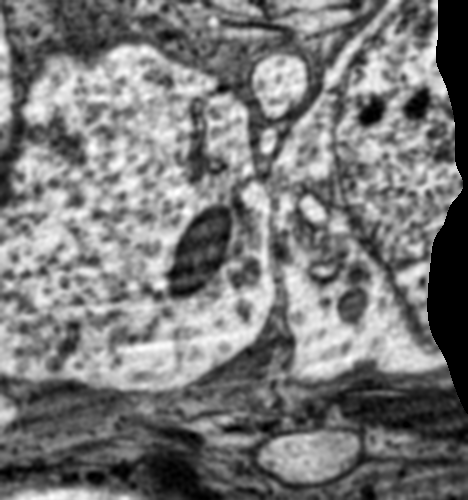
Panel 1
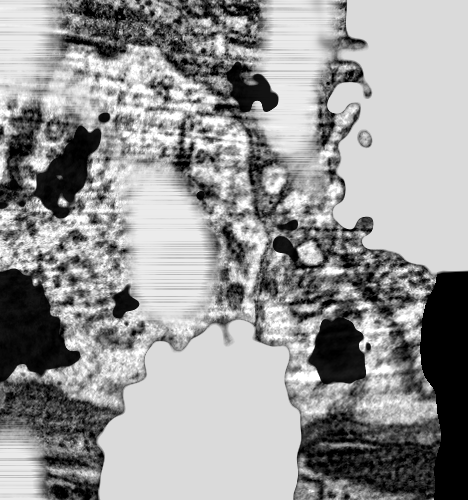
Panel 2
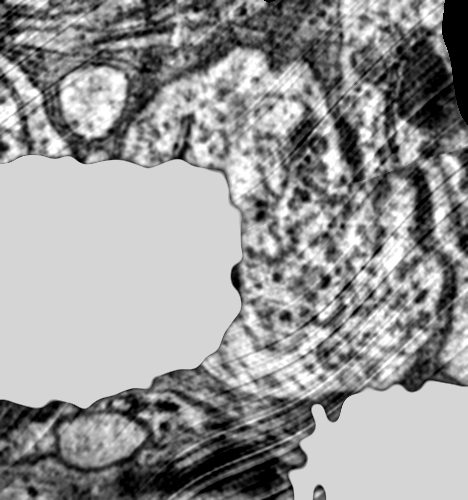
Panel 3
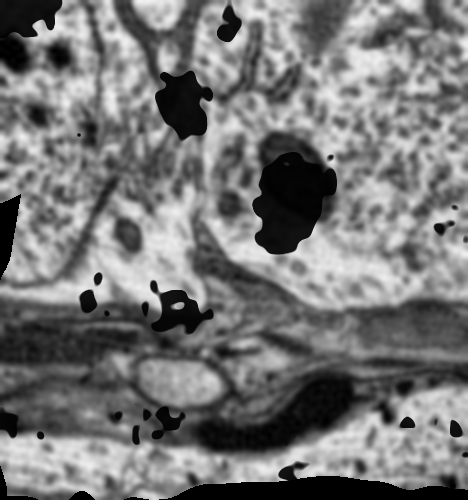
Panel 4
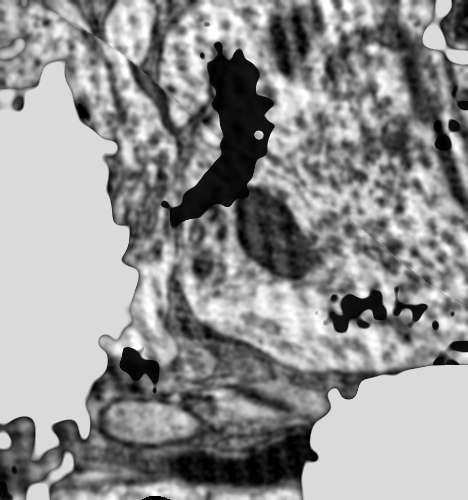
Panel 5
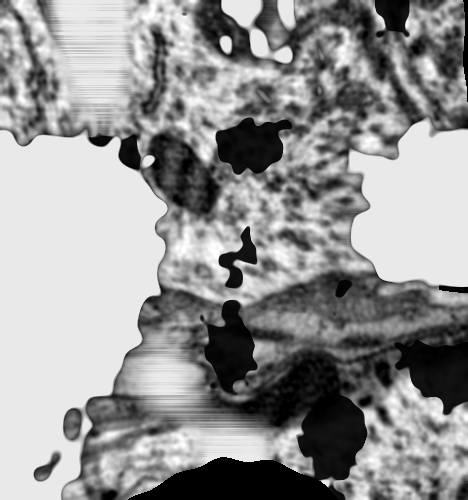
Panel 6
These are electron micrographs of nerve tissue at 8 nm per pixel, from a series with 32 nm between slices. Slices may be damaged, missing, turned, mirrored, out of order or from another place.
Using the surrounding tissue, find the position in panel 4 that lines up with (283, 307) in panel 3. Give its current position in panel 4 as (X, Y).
(374, 200)

